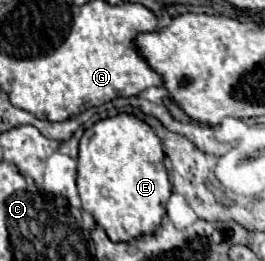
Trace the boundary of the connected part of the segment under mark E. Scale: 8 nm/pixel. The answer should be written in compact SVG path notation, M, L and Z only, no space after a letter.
M121 113L107 117L91 125L79 141L79 167L77 167L77 189L83 209L93 215L95 223L105 229L107 237L115 243L131 241L135 237L153 233L165 215L165 205L171 195L171 181L163 165L165 153L155 131L139 117Z

